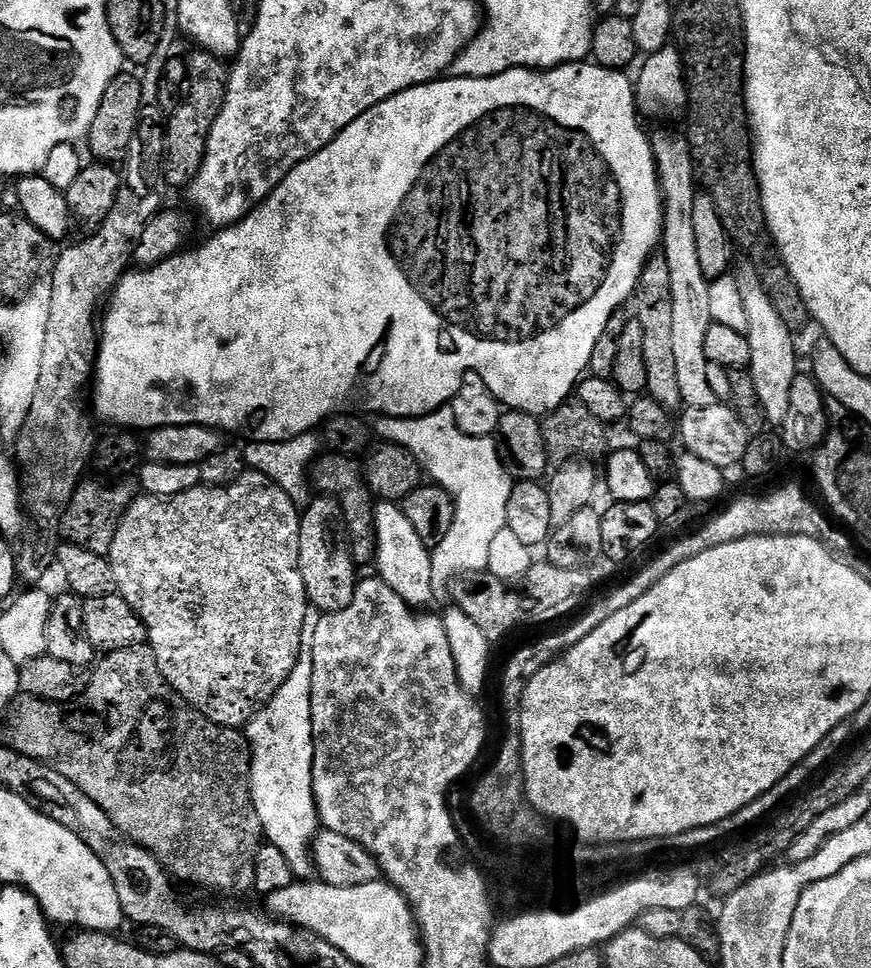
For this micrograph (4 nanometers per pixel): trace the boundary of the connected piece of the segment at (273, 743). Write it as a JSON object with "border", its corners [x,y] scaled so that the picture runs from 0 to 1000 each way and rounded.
{"border":[[[346,673],[342,684],[328,705],[282,749],[282,763],[289,779],[289,827],[303,854],[303,868],[319,874],[333,890],[336,906],[354,907],[361,894],[356,883],[358,865],[369,854],[363,842],[363,825],[358,815],[358,675]]]}

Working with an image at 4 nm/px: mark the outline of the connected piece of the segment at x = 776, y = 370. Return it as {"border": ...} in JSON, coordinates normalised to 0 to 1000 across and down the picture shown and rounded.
{"border":[[[854,271],[843,284],[850,303],[852,316],[856,316],[858,348],[861,353],[861,374],[859,380],[863,385],[866,403],[870,403],[870,415],[877,420],[877,433],[883,439],[894,440],[902,432],[902,424],[907,419],[907,399],[912,399],[912,390],[916,386],[914,380],[914,355],[912,345],[893,329],[893,320],[873,290],[873,282],[862,272]]]}

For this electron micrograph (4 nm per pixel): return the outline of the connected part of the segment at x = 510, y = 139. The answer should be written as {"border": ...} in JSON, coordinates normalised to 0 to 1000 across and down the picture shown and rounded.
{"border":[[[662,64],[660,66],[645,66],[642,70],[628,72],[607,72],[605,70],[587,70],[563,81],[506,81],[497,83],[495,87],[475,89],[465,95],[452,97],[443,101],[434,110],[420,114],[397,134],[386,139],[386,145],[379,147],[367,157],[362,157],[342,171],[335,174],[313,198],[296,212],[282,225],[263,236],[254,236],[243,244],[226,260],[208,259],[188,269],[185,273],[178,273],[176,277],[164,279],[144,280],[133,292],[133,296],[126,303],[123,311],[124,323],[117,326],[117,342],[113,347],[113,363],[108,377],[108,401],[110,406],[104,406],[103,417],[119,434],[130,434],[133,440],[142,444],[173,444],[189,442],[191,440],[209,440],[210,438],[233,438],[235,442],[251,444],[254,447],[271,446],[280,438],[280,446],[286,456],[293,457],[324,457],[339,450],[346,450],[352,446],[366,443],[375,435],[378,430],[387,428],[424,428],[433,426],[433,431],[458,430],[472,432],[488,430],[491,426],[502,426],[511,420],[521,407],[526,407],[526,399],[530,399],[530,390],[536,384],[550,384],[555,388],[558,399],[571,409],[580,423],[594,426],[607,426],[611,430],[623,432],[635,426],[642,417],[648,416],[658,408],[659,402],[665,398],[668,389],[676,383],[679,367],[691,341],[696,338],[705,323],[715,319],[716,313],[724,311],[730,304],[730,296],[735,290],[737,279],[749,268],[751,261],[759,255],[762,242],[762,202],[758,199],[758,185],[753,179],[753,168],[749,158],[749,147],[745,137],[735,133],[736,121],[730,115],[730,96],[724,82],[721,83],[715,73],[705,70],[692,70],[683,64]]]}

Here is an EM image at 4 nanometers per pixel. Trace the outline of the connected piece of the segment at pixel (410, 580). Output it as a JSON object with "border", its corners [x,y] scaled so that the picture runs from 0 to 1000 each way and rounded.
{"border":[[[436,519],[432,521],[432,530],[429,531],[429,543],[432,544],[432,581],[429,584],[431,590],[434,589],[435,598],[443,601],[443,605],[448,605],[448,610],[452,610],[452,614],[457,614],[457,618],[462,618],[466,623],[473,625],[474,629],[482,630],[486,624],[491,624],[498,615],[496,605],[496,572],[493,563],[485,560],[485,556],[480,556],[480,548],[475,548],[475,543],[471,540],[471,535],[466,535],[463,524],[455,519]]]}

